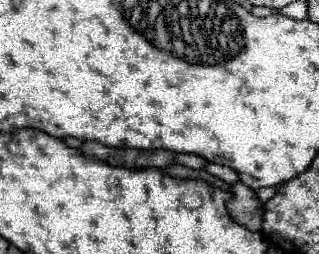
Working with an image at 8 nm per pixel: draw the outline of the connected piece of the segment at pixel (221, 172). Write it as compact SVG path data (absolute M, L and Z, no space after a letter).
M210 163L208 167L206 167L206 171L208 173L212 173L212 175L216 175L218 179L222 179L222 181L226 181L226 183L236 183L236 181L240 181L240 175L234 171L234 169L230 169L230 167L226 167L226 165L216 165L216 163Z

